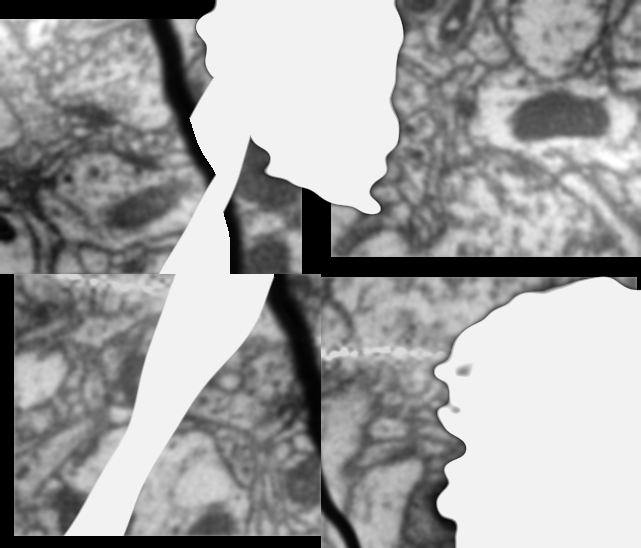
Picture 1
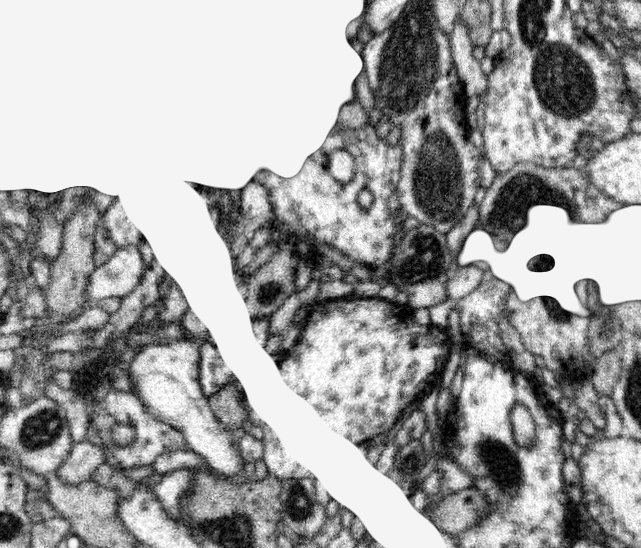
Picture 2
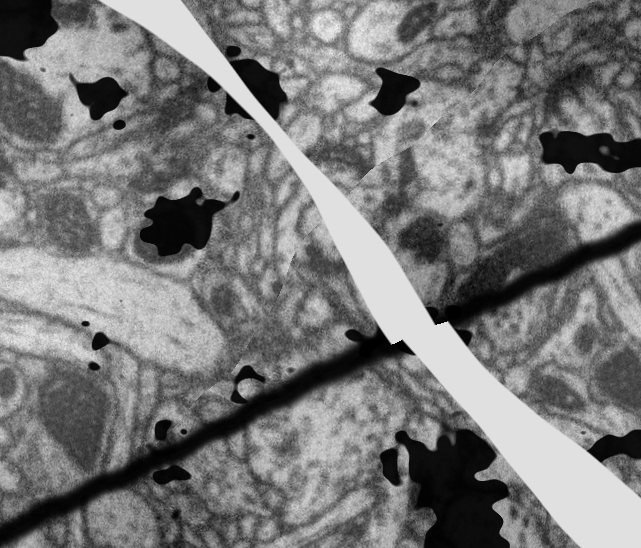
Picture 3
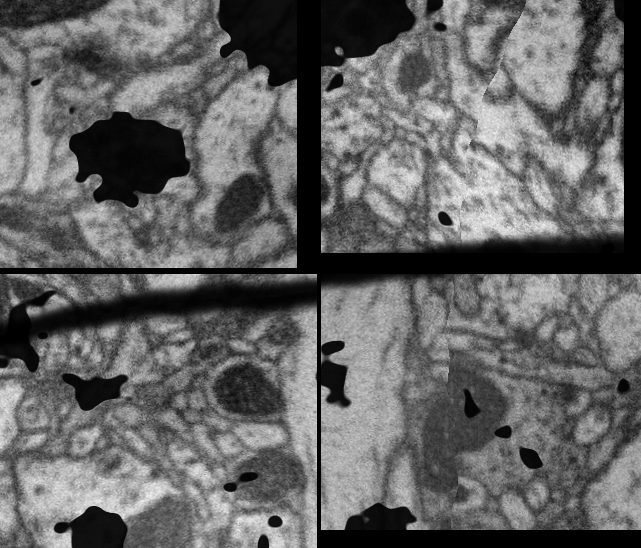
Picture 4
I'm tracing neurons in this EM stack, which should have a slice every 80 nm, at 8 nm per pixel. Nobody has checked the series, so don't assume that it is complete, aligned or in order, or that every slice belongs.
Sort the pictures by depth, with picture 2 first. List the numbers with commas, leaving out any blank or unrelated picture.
2, 1, 3, 4

